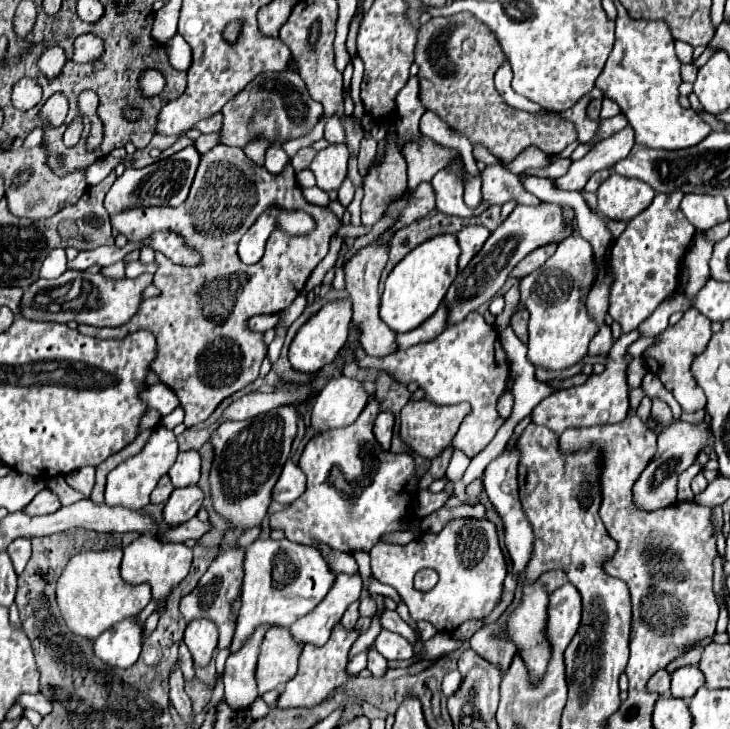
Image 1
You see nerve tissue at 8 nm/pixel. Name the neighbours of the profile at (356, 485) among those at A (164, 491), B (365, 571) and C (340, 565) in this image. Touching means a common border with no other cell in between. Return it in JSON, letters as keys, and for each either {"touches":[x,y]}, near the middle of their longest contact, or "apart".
{"A":"apart","B":{"touches":[360,550]},"C":{"touches":[333,547]}}

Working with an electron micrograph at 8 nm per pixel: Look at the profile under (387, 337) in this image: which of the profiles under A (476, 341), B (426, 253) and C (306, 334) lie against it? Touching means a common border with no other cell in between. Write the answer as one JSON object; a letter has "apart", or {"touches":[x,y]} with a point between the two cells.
{"A":{"touches":[380,356]},"B":{"touches":[384,321]},"C":{"touches":[352,309]}}

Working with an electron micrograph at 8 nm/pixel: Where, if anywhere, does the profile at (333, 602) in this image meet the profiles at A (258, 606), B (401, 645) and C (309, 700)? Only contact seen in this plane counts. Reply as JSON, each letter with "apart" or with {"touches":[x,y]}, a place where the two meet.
{"A":{"touches":[317,604]},"B":"apart","C":{"touches":[325,642]}}

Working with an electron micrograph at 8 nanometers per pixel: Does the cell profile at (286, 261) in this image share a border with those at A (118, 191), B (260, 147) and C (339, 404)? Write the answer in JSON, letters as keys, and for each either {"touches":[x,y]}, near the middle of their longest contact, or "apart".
{"A":{"touches":[164,205]},"B":{"touches":[251,159]},"C":"apart"}

